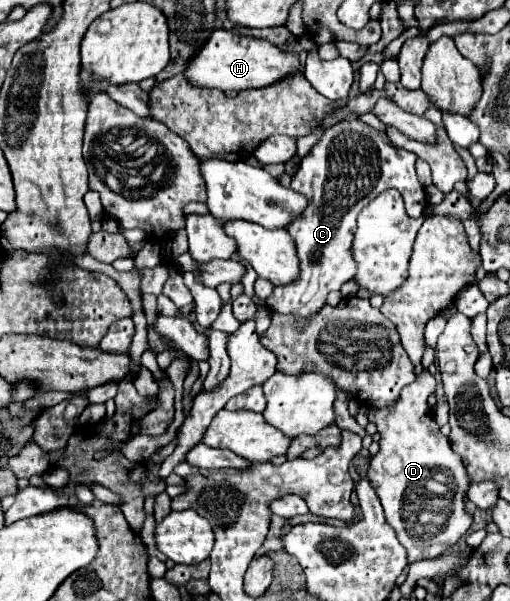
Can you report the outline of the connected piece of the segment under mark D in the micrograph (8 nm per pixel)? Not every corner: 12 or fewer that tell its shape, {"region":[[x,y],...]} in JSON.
{"region":[[423,369],[391,407],[369,481],[409,561],[471,527],[467,469]]}

